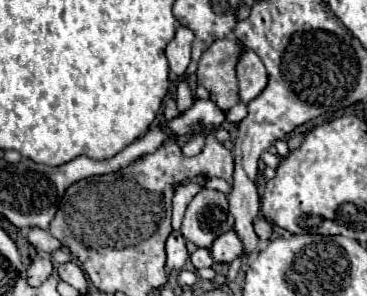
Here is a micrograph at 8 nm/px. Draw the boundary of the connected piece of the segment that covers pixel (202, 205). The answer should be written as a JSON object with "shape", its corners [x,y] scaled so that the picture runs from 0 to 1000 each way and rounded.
{"shape":[[[545,642],[501,730],[496,797],[540,838],[572,838],[578,818],[638,764],[621,716],[621,676],[594,642]]]}

